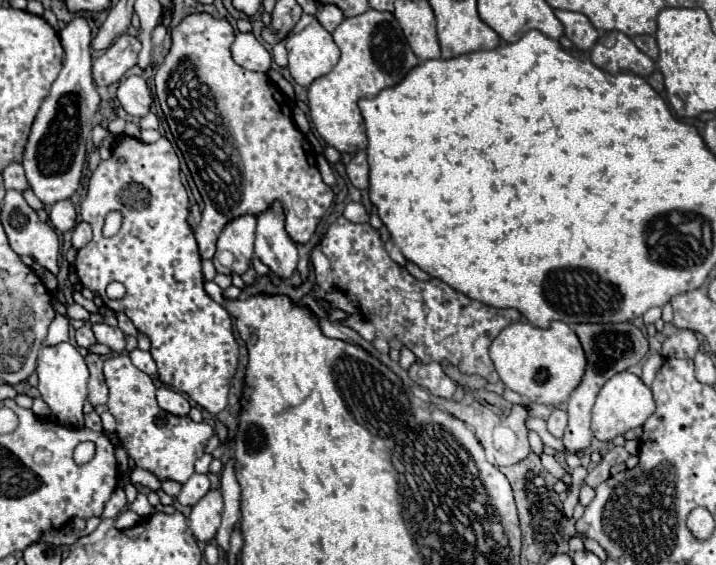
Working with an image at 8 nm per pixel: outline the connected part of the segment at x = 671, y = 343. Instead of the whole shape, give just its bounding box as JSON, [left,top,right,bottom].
[661,330,699,358]

